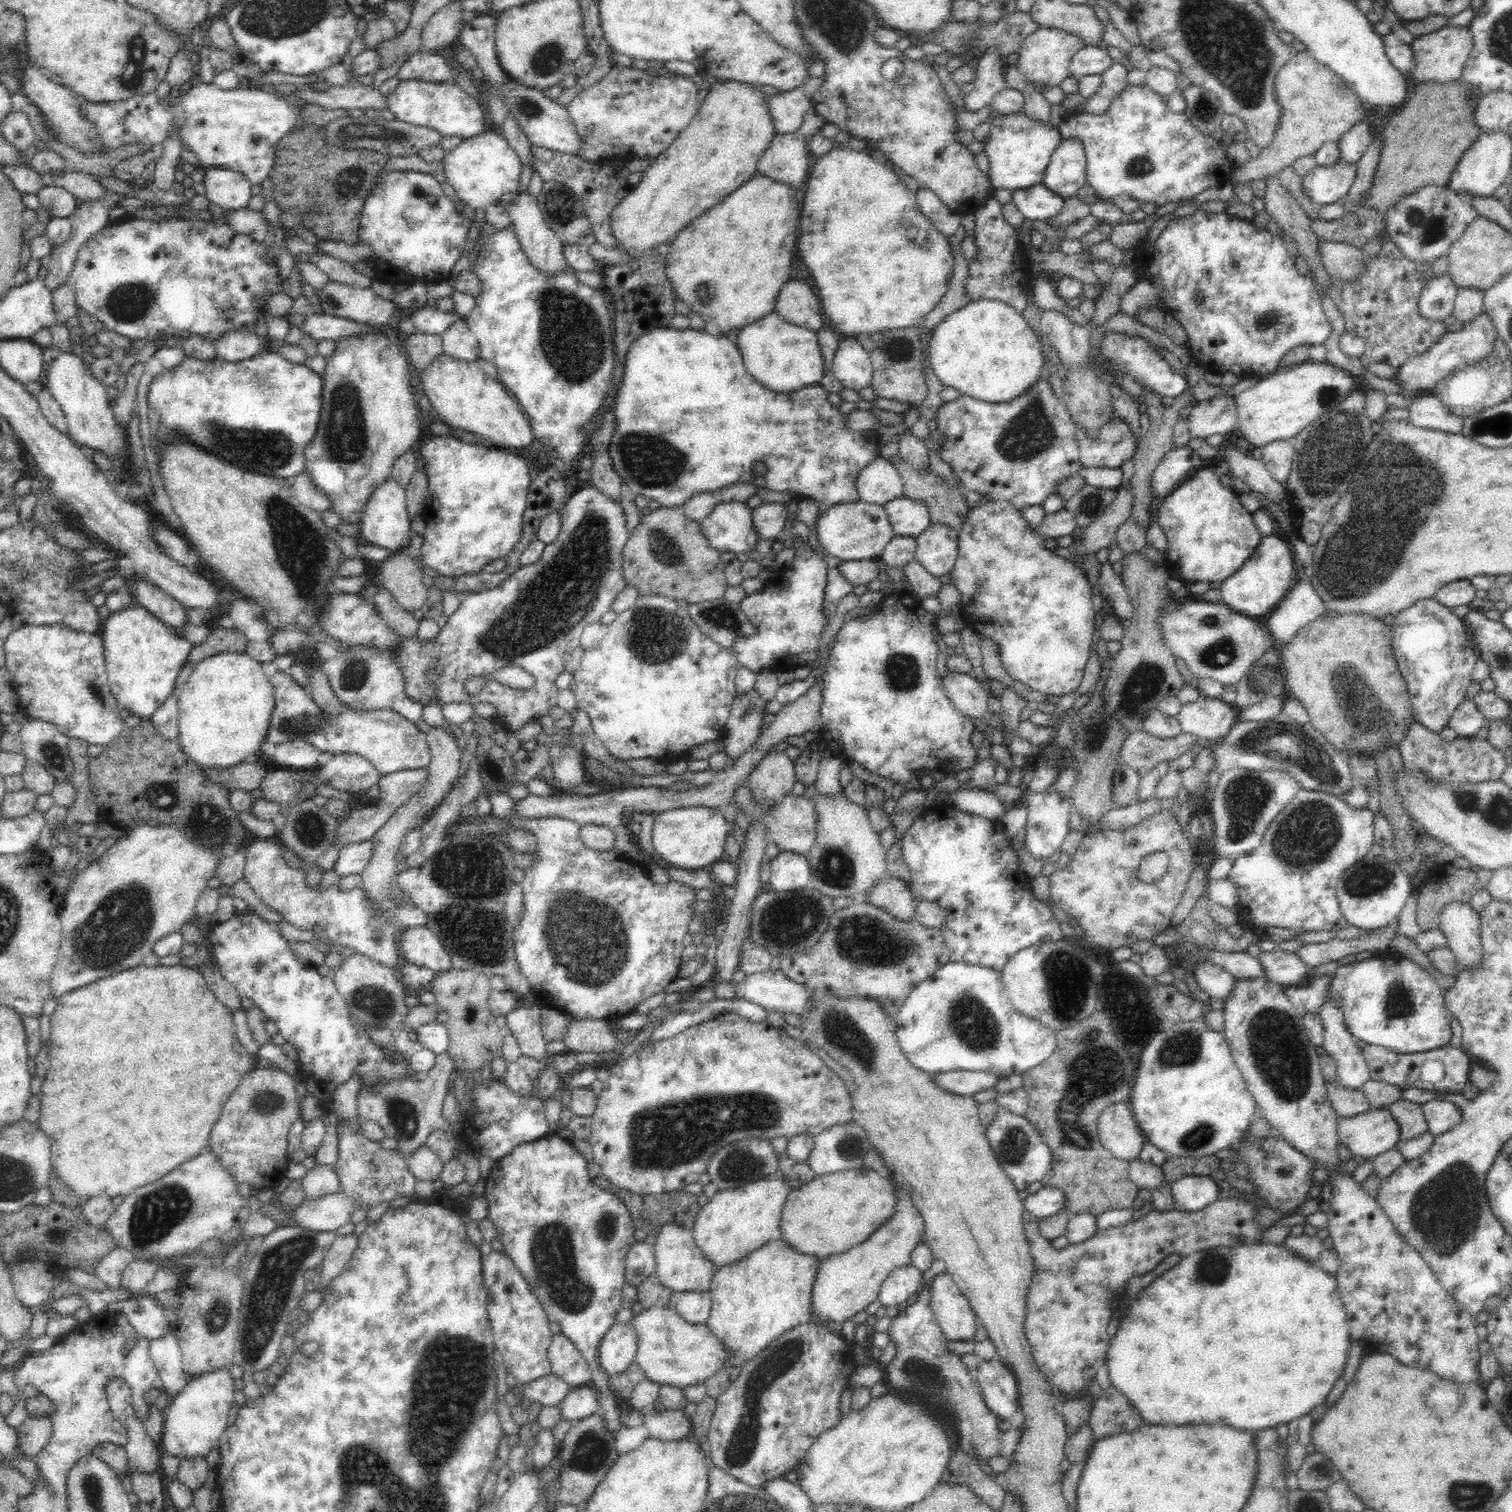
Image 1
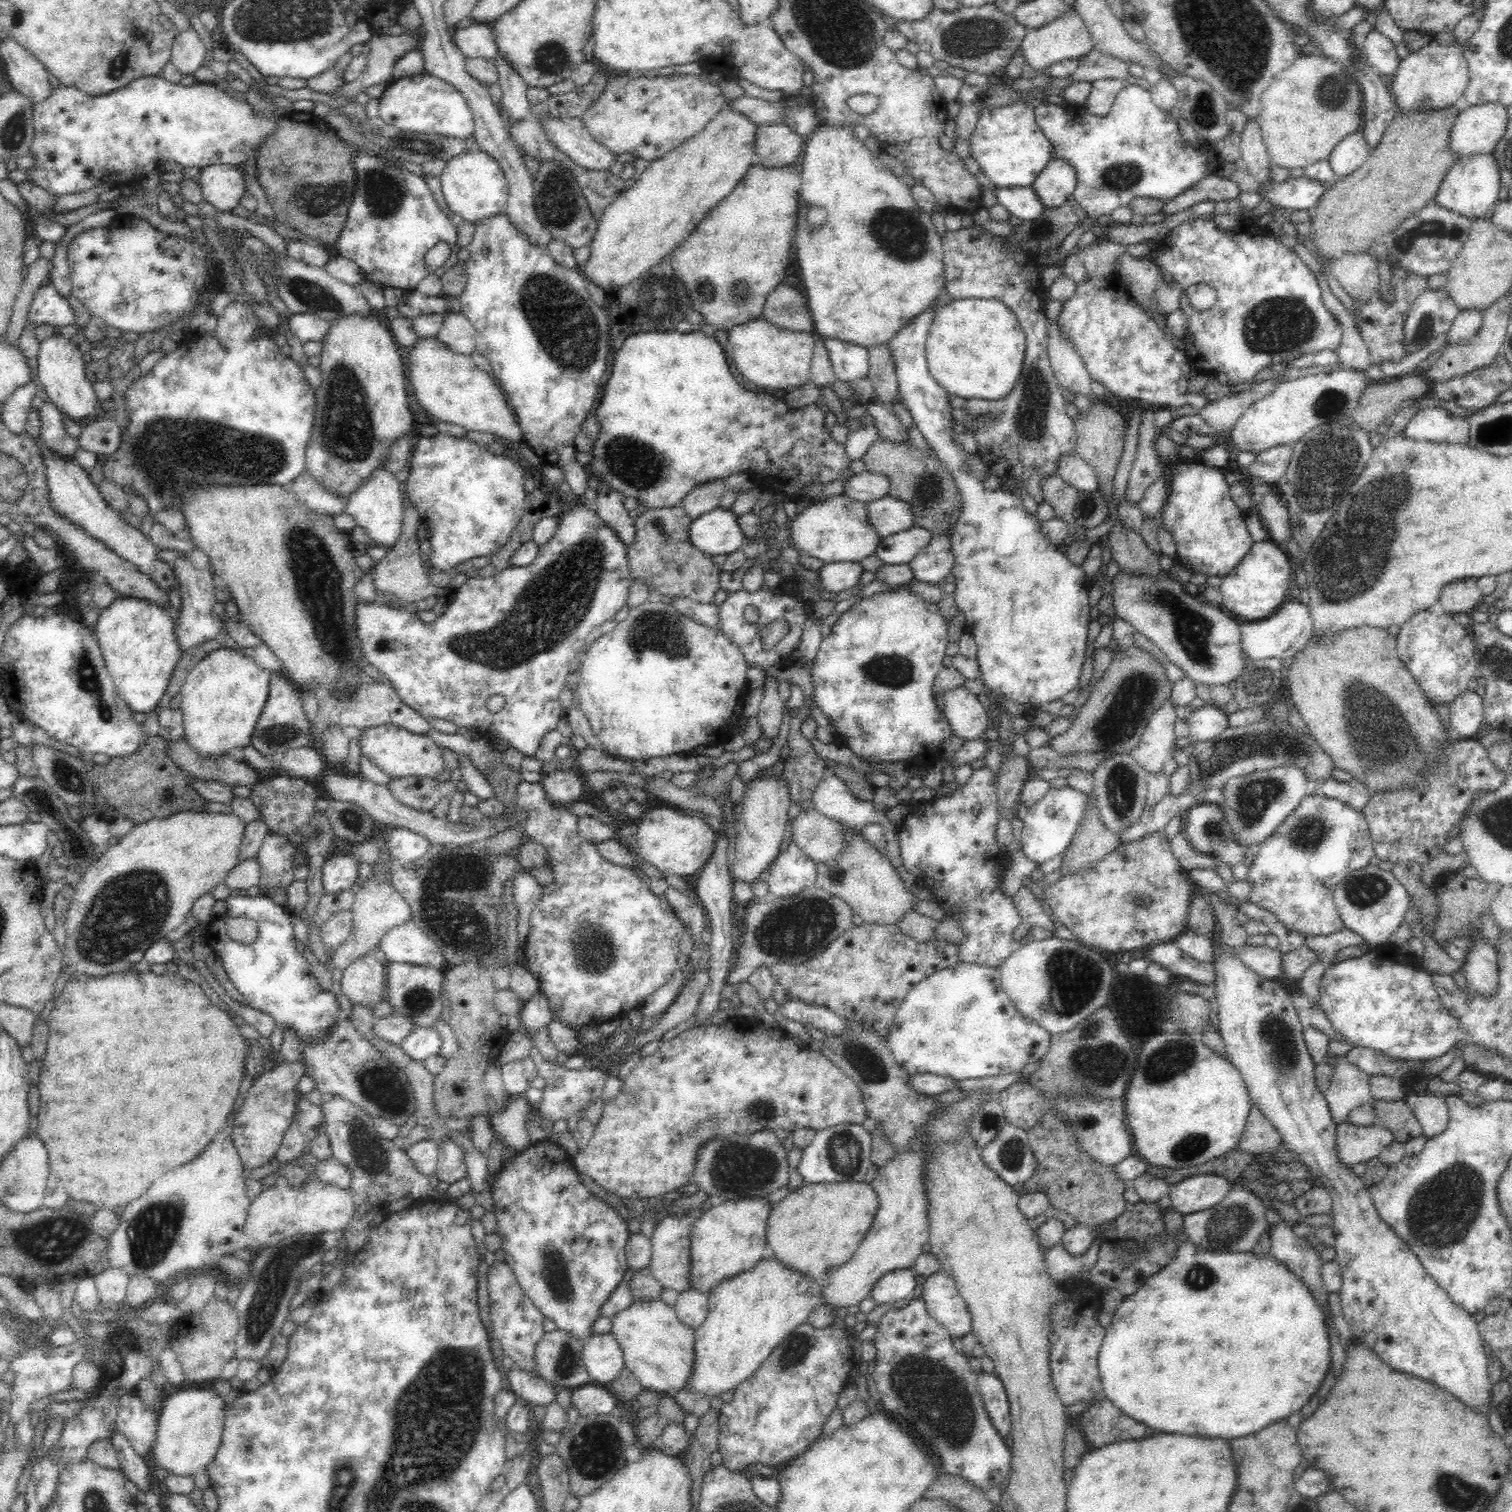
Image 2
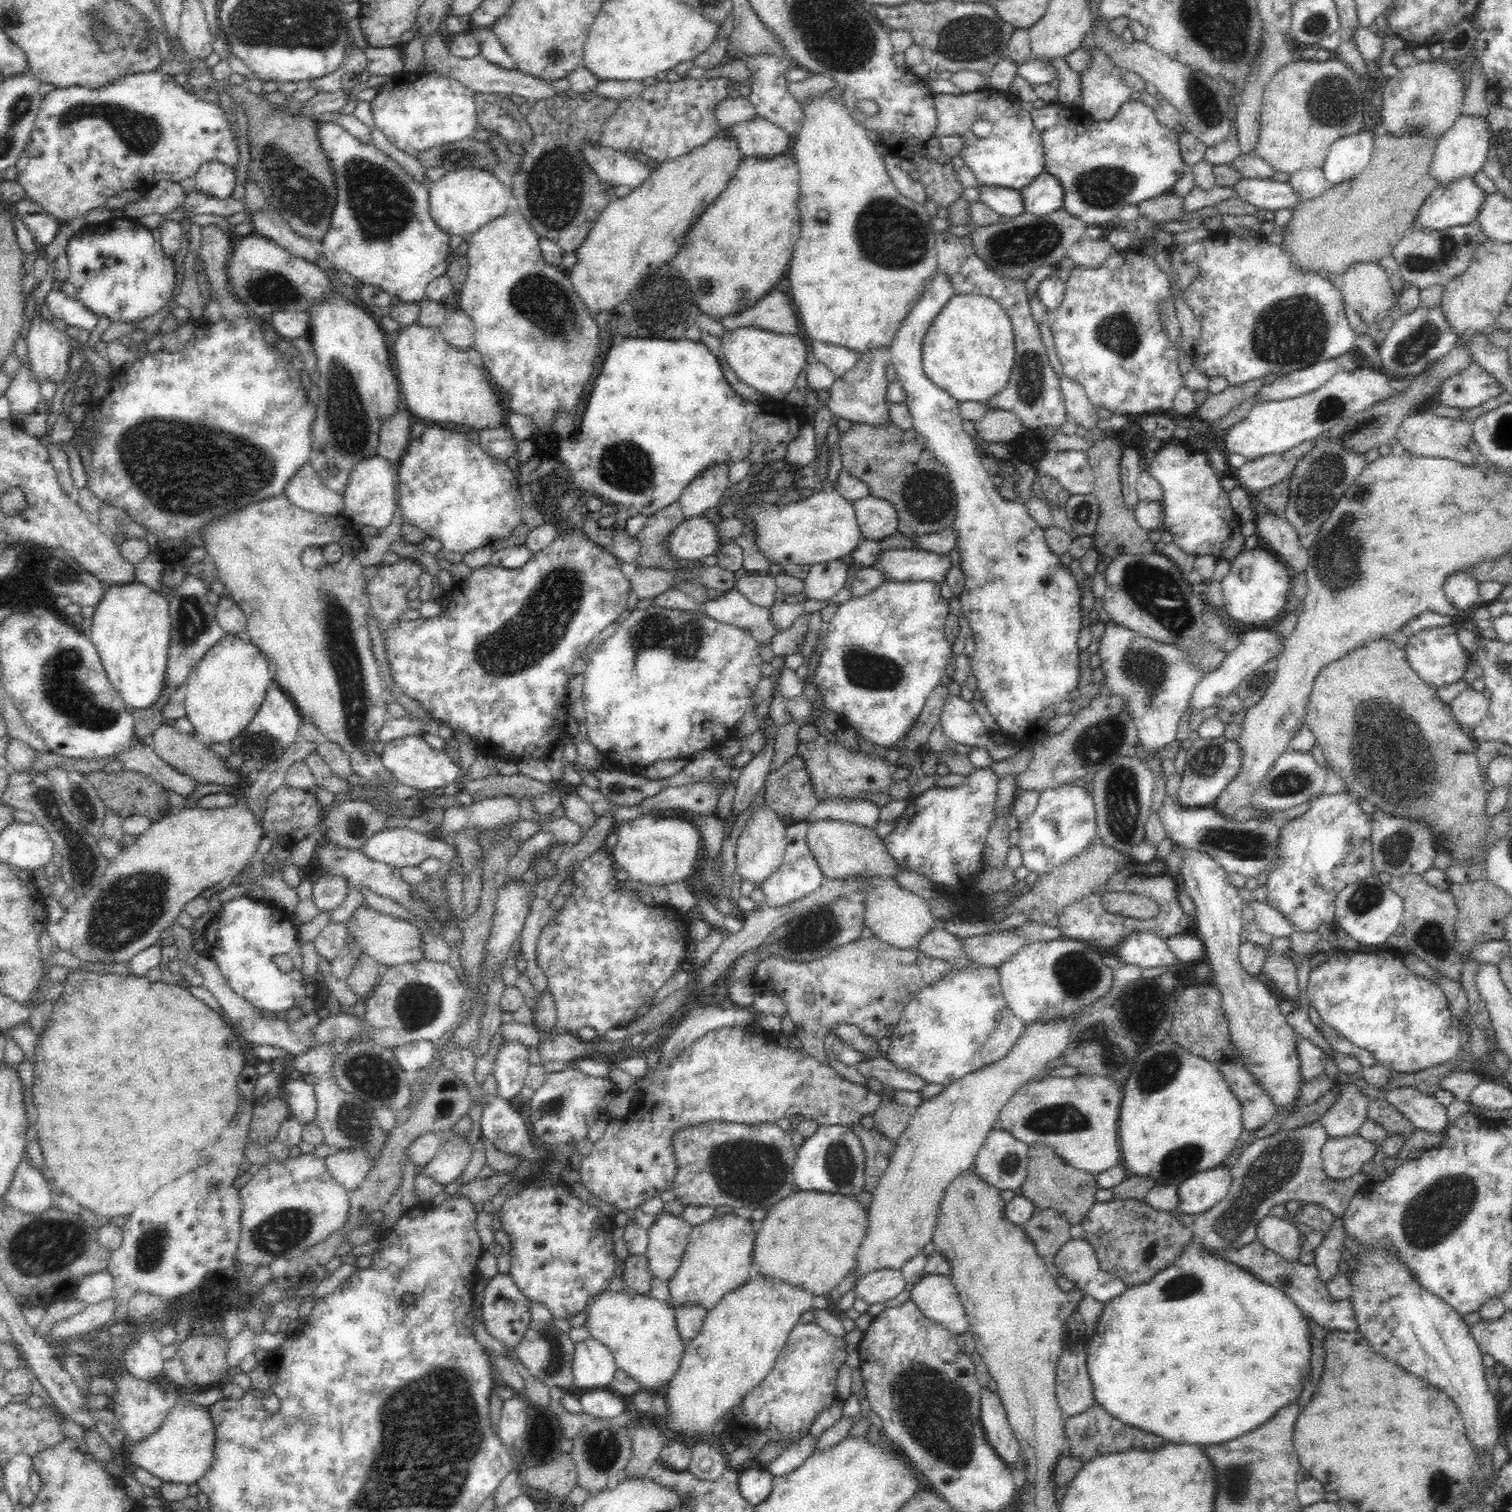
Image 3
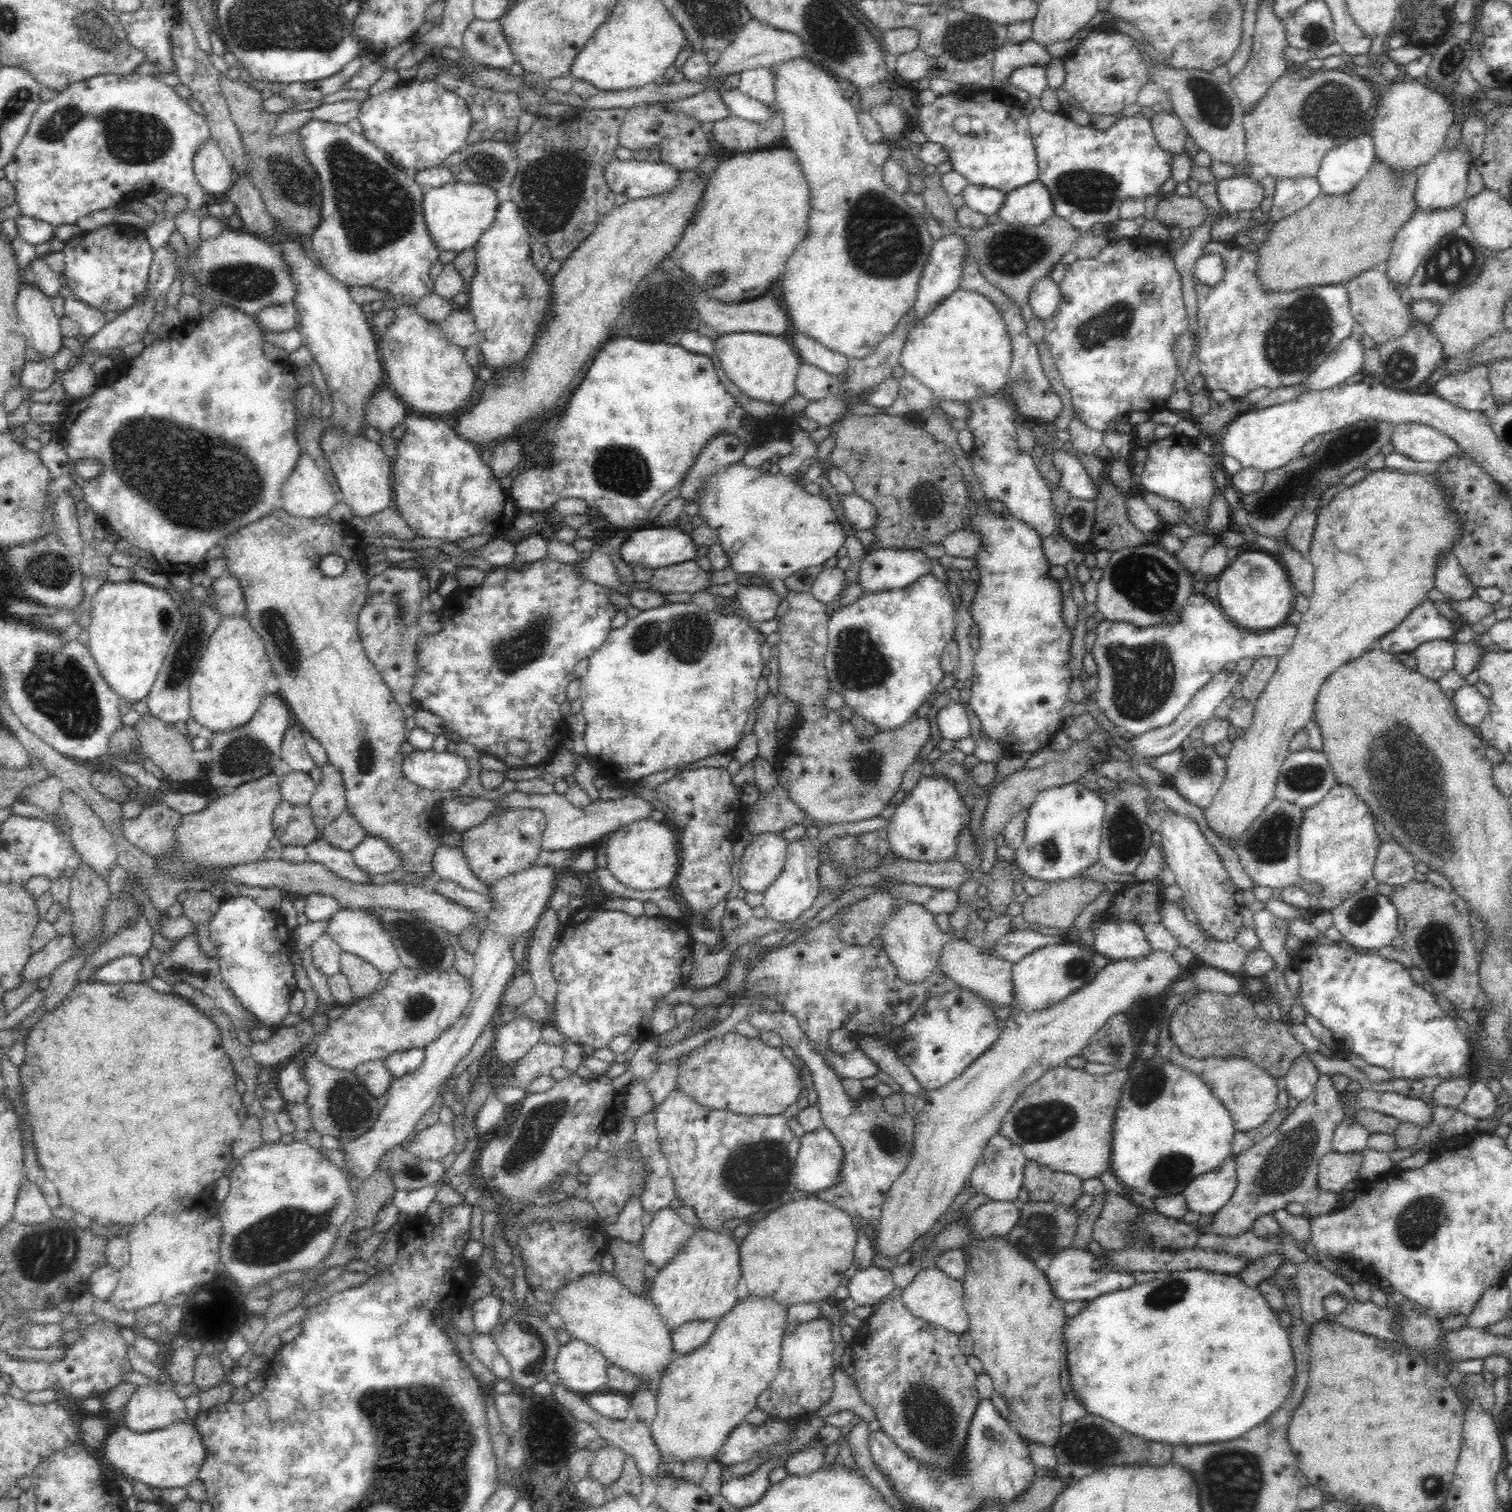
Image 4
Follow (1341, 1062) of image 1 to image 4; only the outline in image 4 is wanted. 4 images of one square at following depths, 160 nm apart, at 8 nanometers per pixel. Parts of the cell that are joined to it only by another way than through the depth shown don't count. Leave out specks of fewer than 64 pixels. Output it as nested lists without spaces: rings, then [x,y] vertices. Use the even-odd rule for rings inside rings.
[[[1346,1116],[1334,1133],[1331,1150],[1336,1153],[1362,1152],[1367,1147],[1369,1134],[1354,1118]]]

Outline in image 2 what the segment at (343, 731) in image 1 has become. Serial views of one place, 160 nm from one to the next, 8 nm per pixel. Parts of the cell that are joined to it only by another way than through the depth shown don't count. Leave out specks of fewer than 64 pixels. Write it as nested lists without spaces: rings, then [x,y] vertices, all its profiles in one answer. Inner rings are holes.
[[[275,674],[269,680],[269,694],[250,736],[252,745],[265,758],[279,758],[293,748],[308,746],[311,722],[306,719],[298,690],[282,674]],[[387,724],[362,729],[360,738],[362,754],[366,754],[390,779],[412,776],[413,778],[438,780],[444,774],[446,766],[442,749],[428,735],[412,734],[405,728]]]

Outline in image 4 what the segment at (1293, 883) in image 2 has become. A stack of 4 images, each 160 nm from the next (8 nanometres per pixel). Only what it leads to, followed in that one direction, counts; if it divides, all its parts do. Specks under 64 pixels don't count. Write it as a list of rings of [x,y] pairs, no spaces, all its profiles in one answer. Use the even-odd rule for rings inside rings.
[[[1337,784],[1318,804],[1305,809],[1300,825],[1299,842],[1299,878],[1306,882],[1314,882],[1321,886],[1318,894],[1310,893],[1300,885],[1285,888],[1281,892],[1281,899],[1296,908],[1318,913],[1330,911],[1351,894],[1364,887],[1373,878],[1373,870],[1381,845],[1376,834],[1374,816],[1370,812],[1367,802],[1362,800],[1349,785]]]

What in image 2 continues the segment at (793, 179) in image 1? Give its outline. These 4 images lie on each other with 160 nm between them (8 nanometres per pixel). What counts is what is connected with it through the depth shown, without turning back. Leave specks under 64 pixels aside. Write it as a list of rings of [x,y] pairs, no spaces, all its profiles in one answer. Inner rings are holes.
[[[768,122],[757,125],[754,132],[754,163],[764,167],[798,167],[806,140],[807,136],[793,133],[784,124]]]

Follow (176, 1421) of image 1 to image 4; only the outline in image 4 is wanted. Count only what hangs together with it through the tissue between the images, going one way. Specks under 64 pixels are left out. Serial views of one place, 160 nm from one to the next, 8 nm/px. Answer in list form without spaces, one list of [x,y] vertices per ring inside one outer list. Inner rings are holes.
[[[194,1420],[176,1421],[166,1428],[142,1433],[126,1426],[117,1427],[104,1440],[102,1454],[123,1478],[138,1480],[151,1489],[188,1487],[197,1479],[205,1460],[205,1448]]]

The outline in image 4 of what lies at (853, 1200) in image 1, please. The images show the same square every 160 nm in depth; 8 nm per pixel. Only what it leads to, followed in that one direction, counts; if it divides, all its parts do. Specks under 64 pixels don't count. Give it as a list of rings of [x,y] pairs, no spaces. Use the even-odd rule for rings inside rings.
[[[814,1196],[794,1200],[768,1212],[753,1226],[738,1244],[740,1276],[746,1281],[746,1287],[752,1297],[771,1298],[786,1308],[805,1303],[824,1301],[833,1295],[840,1284],[846,1283],[853,1270],[856,1231],[850,1215],[840,1208],[825,1203]]]

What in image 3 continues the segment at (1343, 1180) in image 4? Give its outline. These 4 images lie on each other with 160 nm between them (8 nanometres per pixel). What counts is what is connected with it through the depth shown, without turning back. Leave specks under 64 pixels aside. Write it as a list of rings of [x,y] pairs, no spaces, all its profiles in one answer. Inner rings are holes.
[[[1359,1134],[1329,1138],[1321,1152],[1324,1172],[1332,1180],[1361,1176],[1363,1164],[1373,1160],[1379,1149],[1380,1144],[1368,1142]]]

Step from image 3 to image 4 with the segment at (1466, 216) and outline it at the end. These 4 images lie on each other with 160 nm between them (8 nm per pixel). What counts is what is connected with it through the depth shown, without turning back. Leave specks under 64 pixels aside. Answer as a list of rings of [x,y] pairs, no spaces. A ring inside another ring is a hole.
[[[1463,202],[1451,209],[1441,211],[1418,211],[1412,218],[1404,223],[1404,226],[1396,233],[1392,242],[1392,248],[1386,258],[1386,270],[1388,283],[1398,290],[1398,286],[1408,287],[1411,278],[1416,272],[1417,266],[1423,263],[1427,252],[1444,236],[1464,225],[1462,215]]]

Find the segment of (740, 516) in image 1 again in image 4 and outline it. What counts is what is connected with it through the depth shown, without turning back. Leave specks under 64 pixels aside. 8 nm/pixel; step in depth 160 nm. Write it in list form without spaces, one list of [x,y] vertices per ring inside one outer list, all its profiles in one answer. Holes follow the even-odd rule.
[[[645,524],[627,535],[620,546],[621,560],[641,568],[665,568],[697,559],[697,546],[692,538],[679,528],[664,528]]]

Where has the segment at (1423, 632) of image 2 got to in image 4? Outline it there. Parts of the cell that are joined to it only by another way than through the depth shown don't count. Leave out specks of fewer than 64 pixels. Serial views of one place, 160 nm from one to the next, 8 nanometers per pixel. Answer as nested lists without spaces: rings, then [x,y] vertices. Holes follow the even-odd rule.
[[[1432,640],[1418,646],[1413,652],[1418,671],[1436,681],[1454,668],[1455,644],[1449,640]]]

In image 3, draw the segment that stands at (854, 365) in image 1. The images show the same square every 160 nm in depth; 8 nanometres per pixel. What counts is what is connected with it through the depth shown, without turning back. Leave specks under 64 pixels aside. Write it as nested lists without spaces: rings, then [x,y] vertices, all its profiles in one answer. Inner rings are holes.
[[[810,340],[810,346],[814,358],[830,368],[837,377],[850,370],[860,355],[848,348],[821,343],[818,340]]]

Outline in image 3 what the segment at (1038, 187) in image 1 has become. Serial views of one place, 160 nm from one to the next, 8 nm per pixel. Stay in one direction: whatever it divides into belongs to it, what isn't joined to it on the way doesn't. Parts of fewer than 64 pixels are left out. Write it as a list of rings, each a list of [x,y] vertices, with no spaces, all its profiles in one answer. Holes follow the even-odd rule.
[[[978,185],[979,201],[996,214],[1015,217],[1024,213],[1024,203],[1020,191],[1012,188]]]

